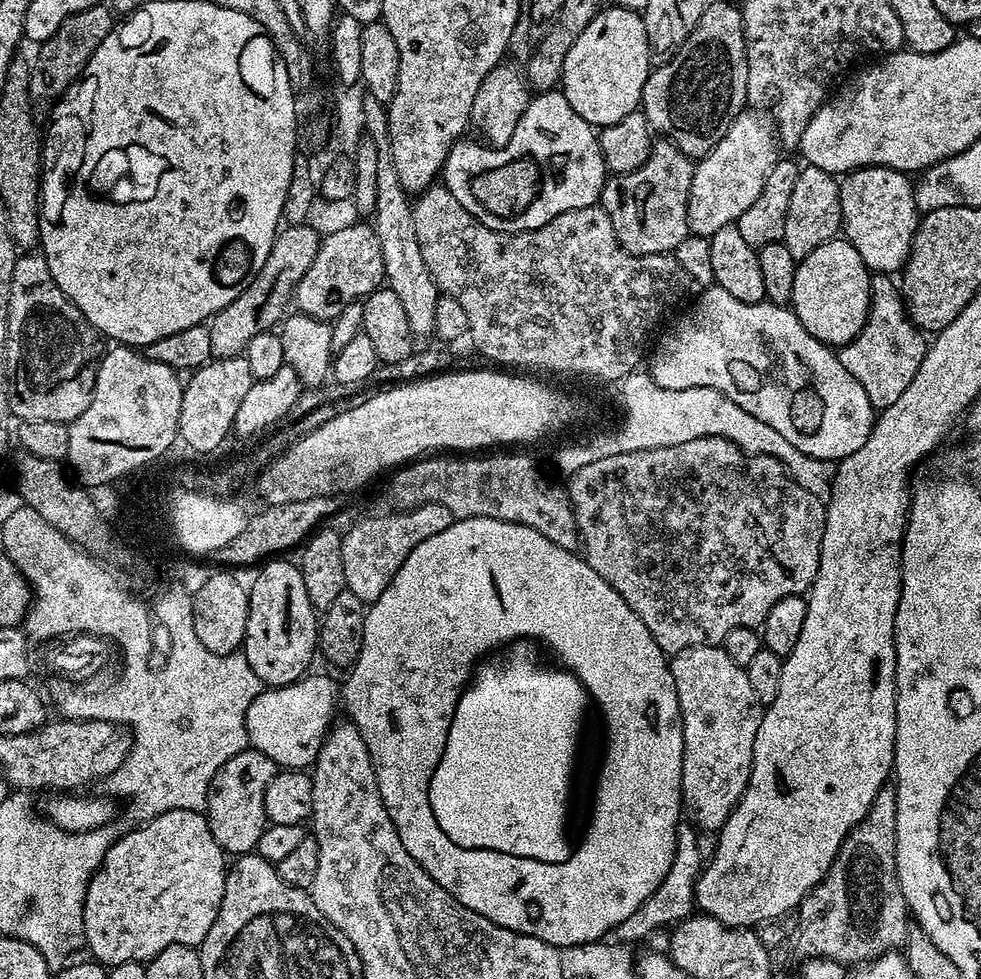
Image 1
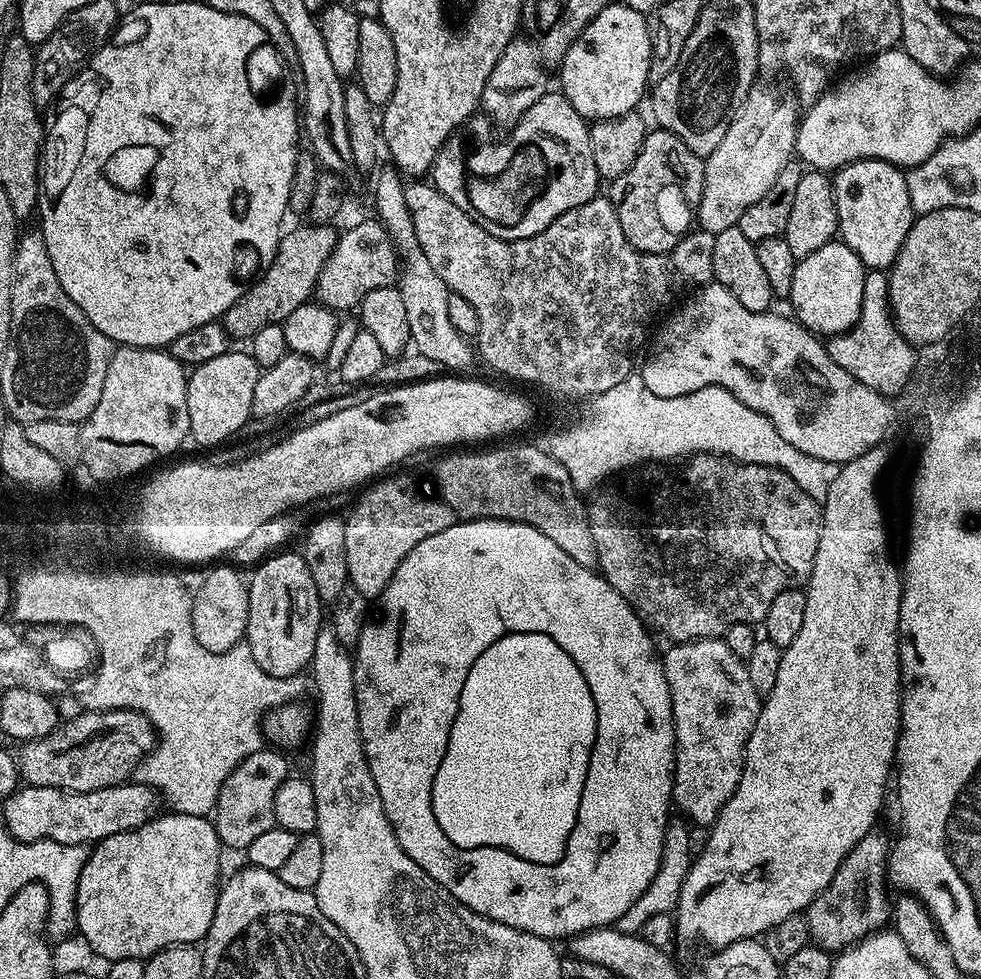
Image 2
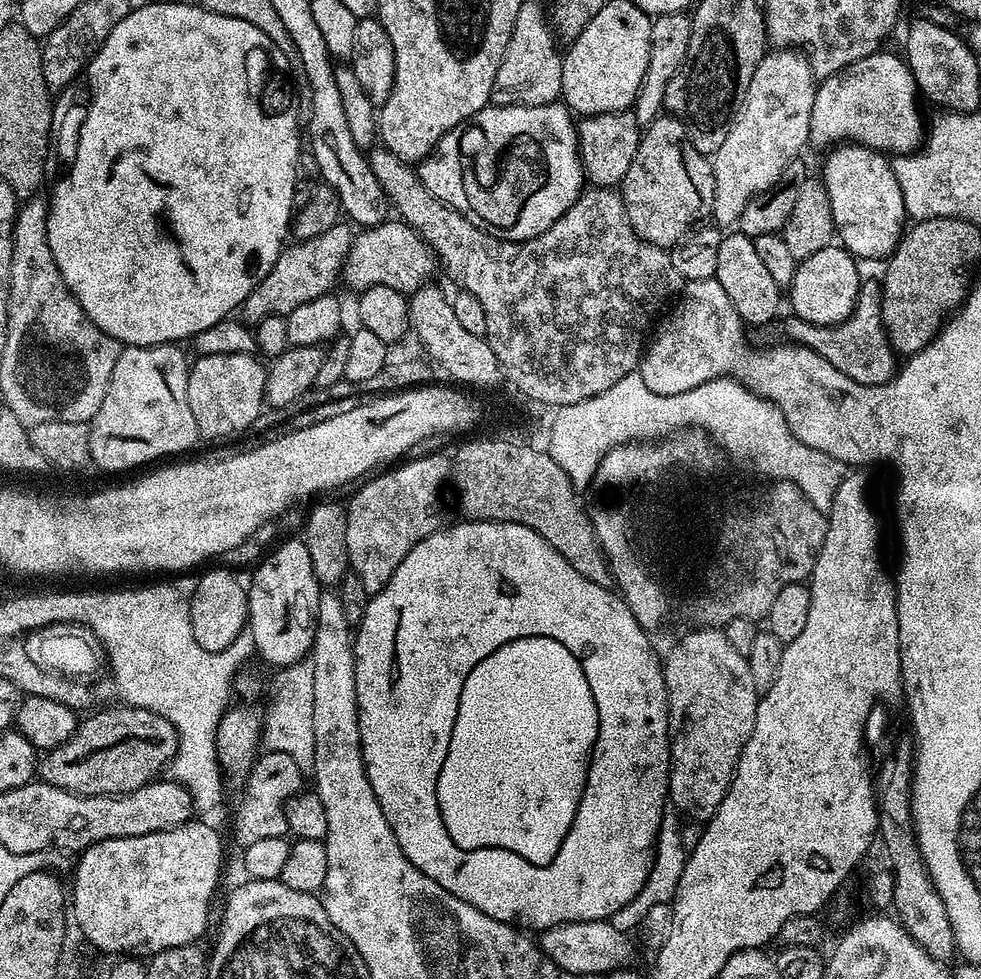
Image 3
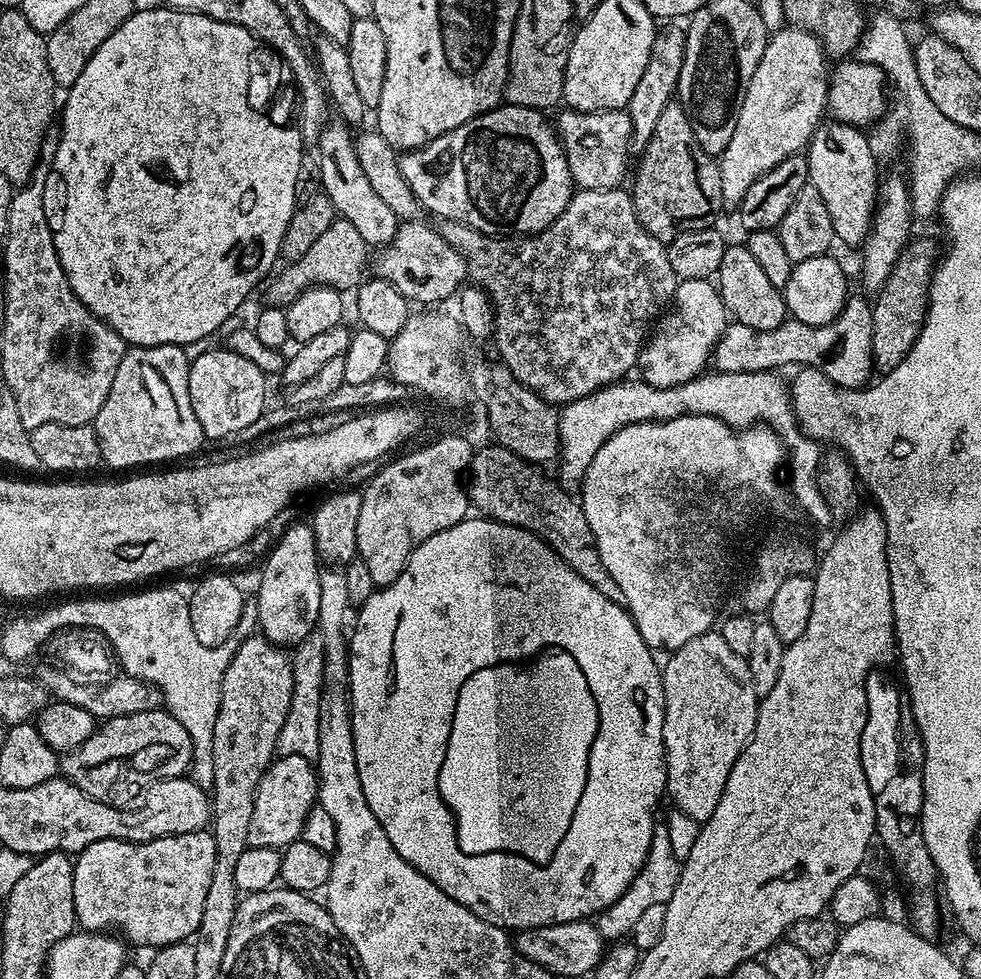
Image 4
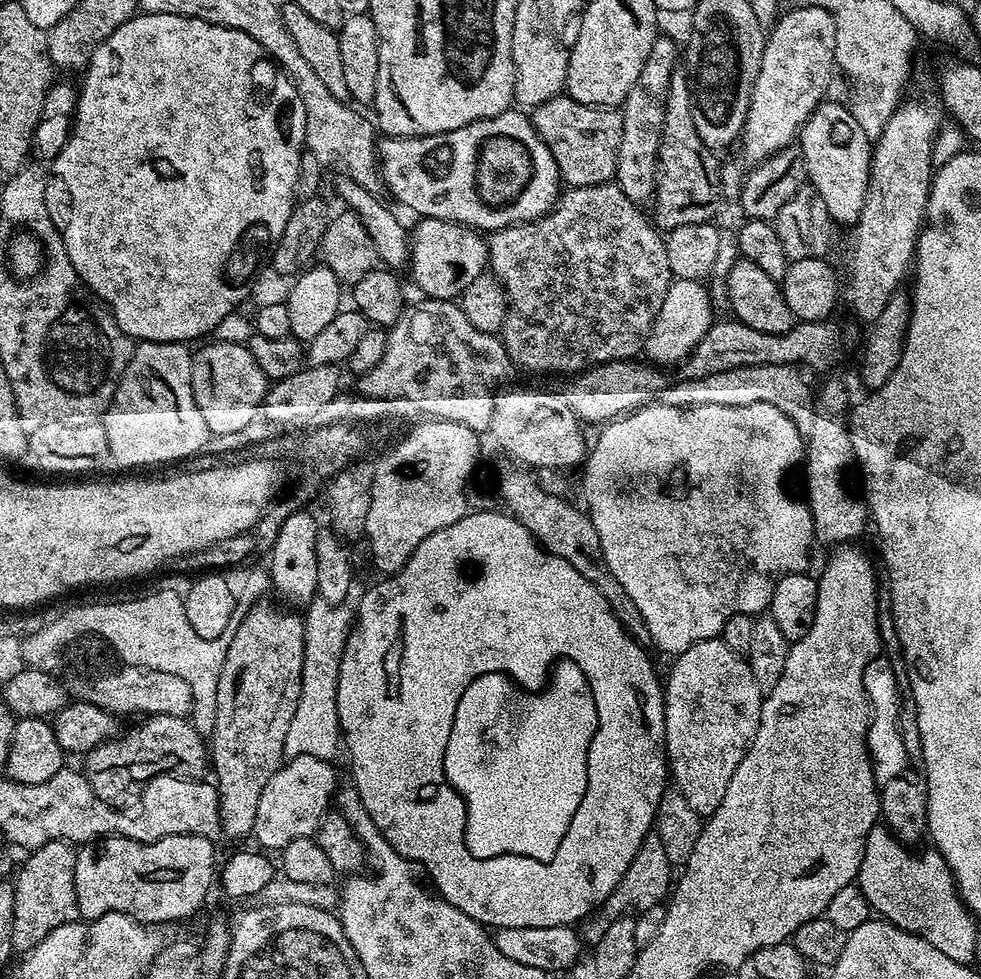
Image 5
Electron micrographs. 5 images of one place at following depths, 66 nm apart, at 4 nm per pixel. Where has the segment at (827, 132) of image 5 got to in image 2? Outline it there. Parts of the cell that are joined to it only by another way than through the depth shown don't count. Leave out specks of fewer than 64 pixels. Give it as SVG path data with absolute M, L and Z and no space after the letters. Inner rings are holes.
M855 160L839 169L832 176L834 190L834 206L838 214L839 239L863 262L868 270L887 270L891 268L894 258L898 258L898 250L902 250L902 242L906 242L906 234L910 234L910 226L914 219L908 181L905 173L895 164L885 160Z

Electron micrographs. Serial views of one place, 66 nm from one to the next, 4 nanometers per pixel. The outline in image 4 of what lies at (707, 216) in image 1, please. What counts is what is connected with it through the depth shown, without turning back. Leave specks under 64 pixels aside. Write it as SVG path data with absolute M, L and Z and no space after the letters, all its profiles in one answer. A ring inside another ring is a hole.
M785 26L769 35L766 50L758 62L758 70L754 70L754 78L750 78L750 86L746 90L746 98L738 114L738 126L734 126L734 135L730 137L726 150L718 158L725 205L739 205L740 200L746 198L746 190L750 190L750 186L754 186L754 182L758 182L762 174L774 170L778 162L807 149L812 135L826 116L829 75L830 64L825 57L824 47L813 32L807 32L804 28Z

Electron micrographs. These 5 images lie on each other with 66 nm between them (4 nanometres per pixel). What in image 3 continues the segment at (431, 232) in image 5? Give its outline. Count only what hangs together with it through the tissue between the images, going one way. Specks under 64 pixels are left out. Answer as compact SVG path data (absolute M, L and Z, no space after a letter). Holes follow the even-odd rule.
M389 218L383 224L353 235L348 256L344 259L342 280L355 290L390 286L390 290L411 294L427 285L433 279L432 271L437 271L437 268L438 261L428 243L403 220Z

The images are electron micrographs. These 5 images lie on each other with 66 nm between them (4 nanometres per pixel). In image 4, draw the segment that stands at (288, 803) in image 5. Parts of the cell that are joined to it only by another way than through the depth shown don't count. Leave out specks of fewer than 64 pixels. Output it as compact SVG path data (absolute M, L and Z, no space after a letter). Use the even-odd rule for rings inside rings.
M298 754L289 756L277 755L269 764L258 782L258 790L254 794L254 814L250 817L250 832L248 834L249 848L274 848L282 850L287 844L301 839L306 814L318 804L318 777L313 761Z

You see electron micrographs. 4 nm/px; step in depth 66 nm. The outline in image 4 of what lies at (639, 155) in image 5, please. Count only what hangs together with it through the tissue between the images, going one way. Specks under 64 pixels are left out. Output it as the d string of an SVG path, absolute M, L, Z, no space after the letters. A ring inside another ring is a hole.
M683 27L664 28L657 31L654 42L650 46L650 58L646 62L646 70L642 70L642 78L638 86L634 86L634 94L630 94L627 112L632 123L632 152L639 154L650 142L657 126L662 110L673 103L676 96L678 78L682 74L682 62L686 58L686 32Z

